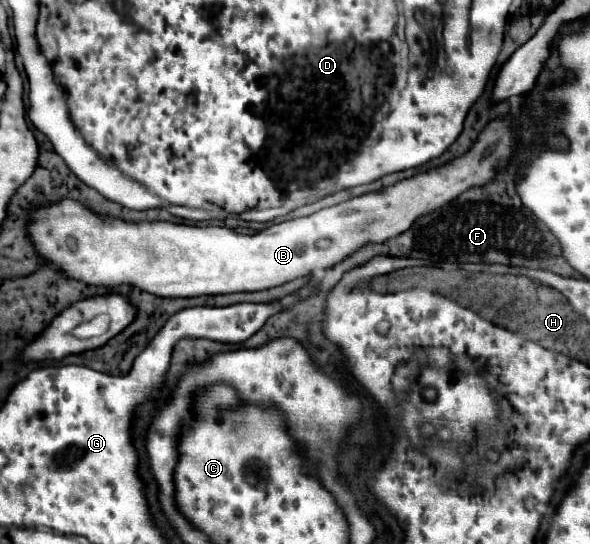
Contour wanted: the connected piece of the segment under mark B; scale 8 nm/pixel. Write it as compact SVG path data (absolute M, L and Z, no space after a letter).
M500 119L492 121L470 147L468 153L456 157L436 169L426 173L418 173L410 179L398 181L392 187L386 187L376 193L366 193L344 203L338 203L328 209L320 209L308 217L288 219L276 223L268 229L252 231L244 227L228 229L228 227L194 227L194 225L178 225L166 221L154 223L126 223L120 219L108 219L92 213L78 201L60 201L46 209L38 209L32 215L32 241L36 251L54 263L58 269L68 273L72 279L82 279L92 285L116 287L122 283L136 285L148 293L156 293L160 297L198 297L198 295L220 295L220 293L238 293L238 291L260 291L282 285L296 277L304 277L314 269L332 267L342 261L348 253L356 251L364 243L384 243L390 237L404 233L420 215L440 209L442 205L454 201L460 193L470 187L478 187L488 183L496 175L498 165L506 165L516 139L510 131L510 121Z

